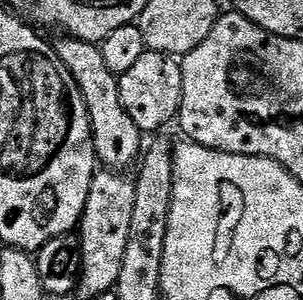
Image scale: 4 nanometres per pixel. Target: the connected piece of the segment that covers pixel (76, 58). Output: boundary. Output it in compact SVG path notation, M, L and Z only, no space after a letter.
M62 39L66 41L53 42L56 55L60 55L60 63L68 67L72 79L76 79L76 87L80 87L80 95L84 95L84 107L88 107L88 119L90 120L90 134L94 140L94 156L99 162L102 161L107 170L130 171L139 164L144 153L144 134L136 123L132 123L132 115L124 111L124 103L120 103L120 87L118 86L119 74L108 71L108 63L104 63L101 44L92 41L75 41L73 39Z

